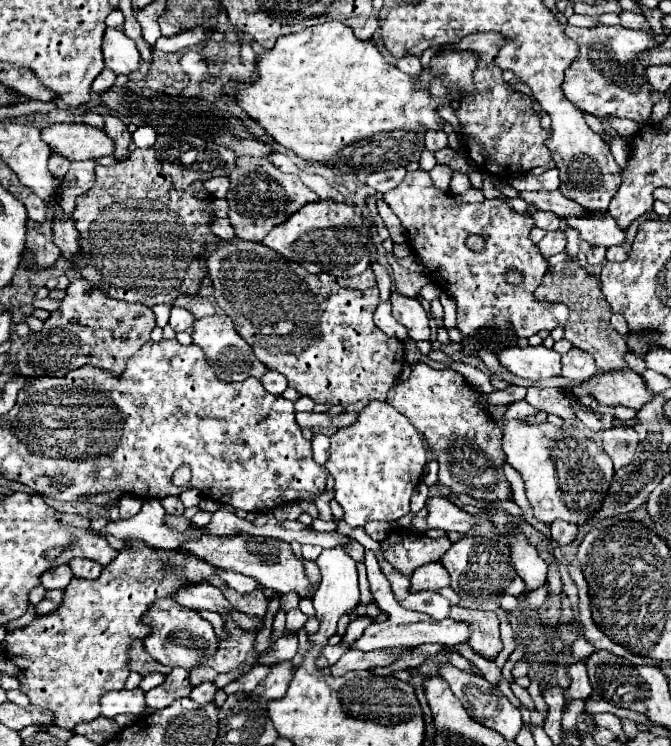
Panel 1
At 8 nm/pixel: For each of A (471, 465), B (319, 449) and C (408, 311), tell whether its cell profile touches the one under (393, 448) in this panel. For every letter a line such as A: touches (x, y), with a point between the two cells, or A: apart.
A: touches (405, 417)
B: touches (328, 449)
C: apart

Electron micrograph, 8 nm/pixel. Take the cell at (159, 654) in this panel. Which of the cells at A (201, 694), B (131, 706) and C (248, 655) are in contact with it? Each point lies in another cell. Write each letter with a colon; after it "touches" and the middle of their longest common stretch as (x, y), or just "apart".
A: apart
B: apart
C: touches (210, 655)

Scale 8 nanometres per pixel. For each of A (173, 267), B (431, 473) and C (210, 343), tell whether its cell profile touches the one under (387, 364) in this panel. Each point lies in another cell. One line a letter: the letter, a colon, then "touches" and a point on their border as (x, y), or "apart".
A: touches (206, 255)
B: apart
C: touches (245, 341)

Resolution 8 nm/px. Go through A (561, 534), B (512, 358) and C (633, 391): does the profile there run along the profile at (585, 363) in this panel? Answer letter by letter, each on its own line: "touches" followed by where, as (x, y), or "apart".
A: apart
B: touches (560, 365)
C: touches (589, 378)

